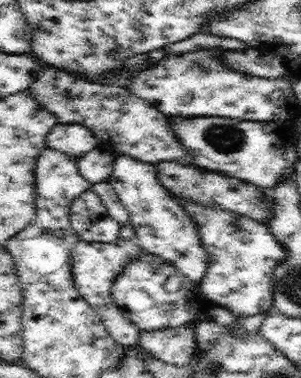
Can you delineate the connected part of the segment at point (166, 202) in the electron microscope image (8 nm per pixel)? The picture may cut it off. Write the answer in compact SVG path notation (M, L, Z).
M120 155L109 182L131 212L132 224L137 232L137 245L150 254L157 254L174 263L182 273L194 279L194 282L204 281L210 268L210 253L205 247L200 226L180 198L161 181L158 166Z

